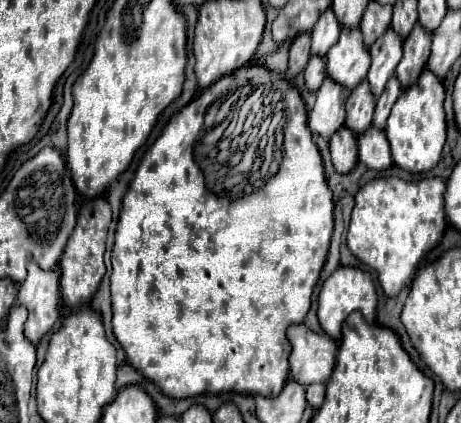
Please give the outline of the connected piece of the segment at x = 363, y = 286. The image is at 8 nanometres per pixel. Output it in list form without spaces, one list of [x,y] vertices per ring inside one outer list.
[[[337,267],[333,271],[333,275],[321,287],[317,317],[319,317],[323,331],[327,335],[331,335],[333,339],[339,339],[341,337],[341,323],[353,311],[361,311],[363,319],[373,323],[375,321],[375,307],[377,307],[377,293],[375,293],[375,285],[373,285],[371,275],[367,271],[357,269],[357,267]]]

